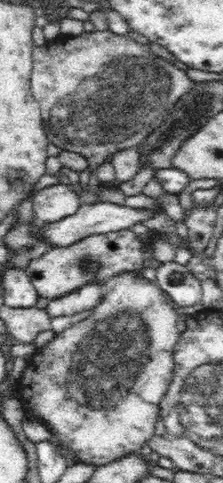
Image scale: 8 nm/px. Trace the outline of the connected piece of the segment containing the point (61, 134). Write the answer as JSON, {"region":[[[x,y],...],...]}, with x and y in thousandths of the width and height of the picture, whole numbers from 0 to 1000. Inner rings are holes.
{"region":[[[422,62],[408,66],[368,64],[350,72],[291,75],[242,83],[206,85],[193,93],[161,95],[143,104],[148,137],[143,137],[143,195],[152,203],[179,211],[188,224],[188,244],[197,244],[197,261],[215,261],[220,294],[274,306],[283,313],[350,315],[377,329],[390,331],[404,348],[444,348],[471,331],[493,327],[520,315],[556,308],[610,306],[628,294],[646,294],[646,286],[664,286],[664,277],[682,277],[682,269],[709,267],[731,253],[749,251],[758,228],[789,215],[825,195],[852,190],[874,178],[861,168],[789,130],[731,124],[717,118],[691,116],[673,108],[659,93],[632,93],[610,87],[592,75],[511,70],[484,62]]]}

